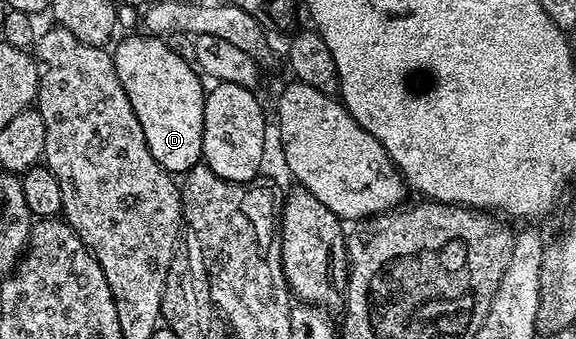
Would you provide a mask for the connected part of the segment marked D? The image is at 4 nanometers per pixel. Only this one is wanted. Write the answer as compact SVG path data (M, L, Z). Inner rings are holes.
M139 35L126 37L112 52L118 82L122 82L122 90L126 90L138 122L142 122L150 154L168 172L186 174L202 160L205 85L200 85L197 69L174 54L163 39Z

